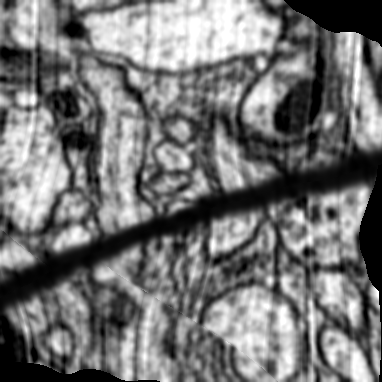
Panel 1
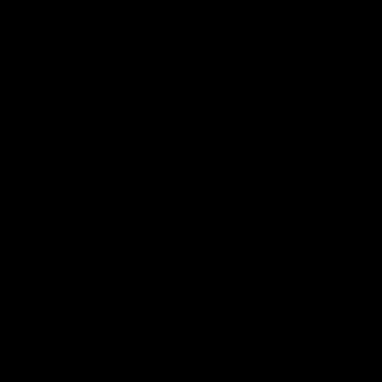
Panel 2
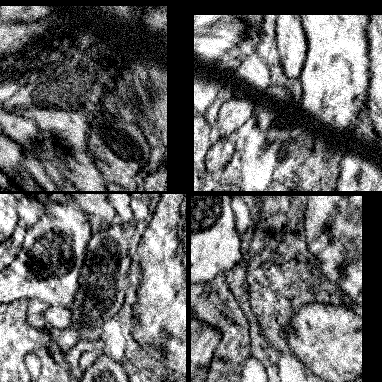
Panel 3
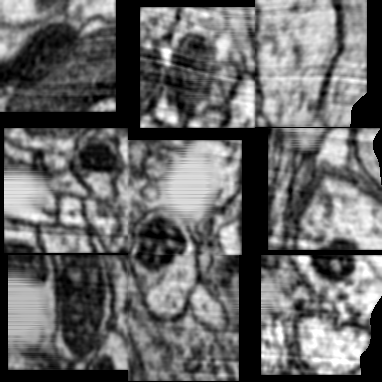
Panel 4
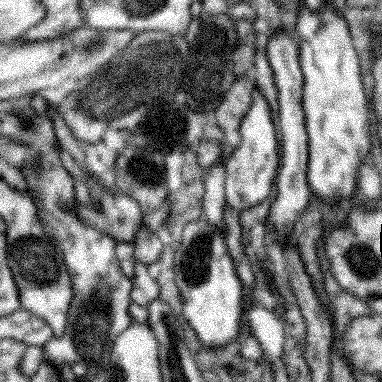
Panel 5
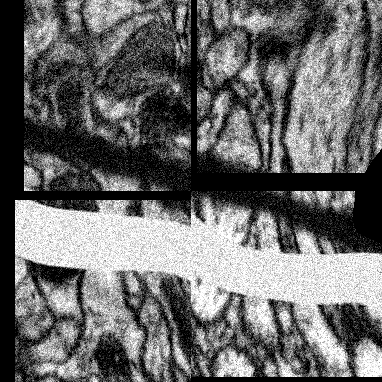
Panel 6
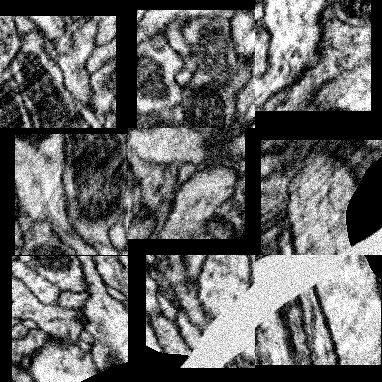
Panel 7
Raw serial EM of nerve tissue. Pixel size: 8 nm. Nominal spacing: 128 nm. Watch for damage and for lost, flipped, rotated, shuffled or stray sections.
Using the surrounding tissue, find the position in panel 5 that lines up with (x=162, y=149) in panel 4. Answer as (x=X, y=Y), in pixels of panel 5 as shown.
(x=214, y=135)

